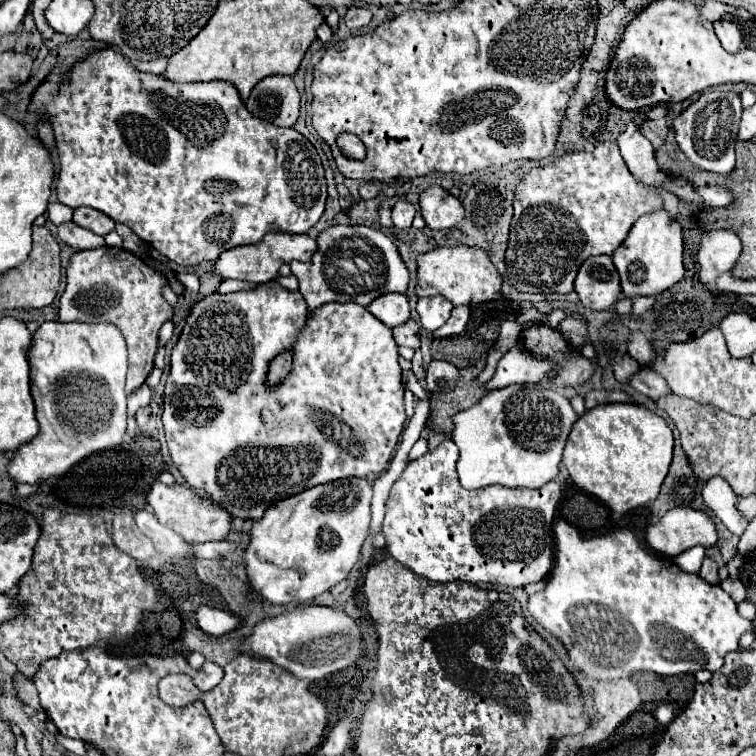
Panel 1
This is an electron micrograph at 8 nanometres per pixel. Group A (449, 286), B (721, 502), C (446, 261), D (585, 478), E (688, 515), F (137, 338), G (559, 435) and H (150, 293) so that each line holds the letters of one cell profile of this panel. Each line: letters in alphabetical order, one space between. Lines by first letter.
A C
B
D
E
F H
G

